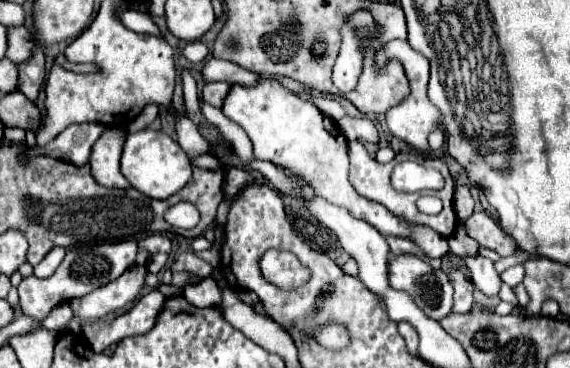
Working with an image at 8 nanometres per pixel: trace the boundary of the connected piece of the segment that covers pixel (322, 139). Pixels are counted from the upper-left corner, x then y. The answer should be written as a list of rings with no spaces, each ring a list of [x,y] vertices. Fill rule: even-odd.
[[[268,79],[260,83],[258,87],[240,87],[232,85],[224,105],[222,113],[238,123],[246,135],[250,137],[254,145],[254,157],[270,161],[282,169],[288,169],[302,177],[306,185],[310,185],[320,197],[326,201],[346,207],[356,219],[364,219],[378,231],[382,231],[384,237],[406,237],[414,241],[426,255],[426,259],[444,257],[448,253],[448,243],[442,235],[434,233],[430,227],[412,225],[404,219],[398,219],[394,213],[390,213],[386,207],[374,203],[358,191],[354,191],[350,179],[348,179],[348,141],[344,137],[332,137],[326,131],[326,119],[314,105],[308,101],[298,99],[292,91],[282,87],[278,81]]]

